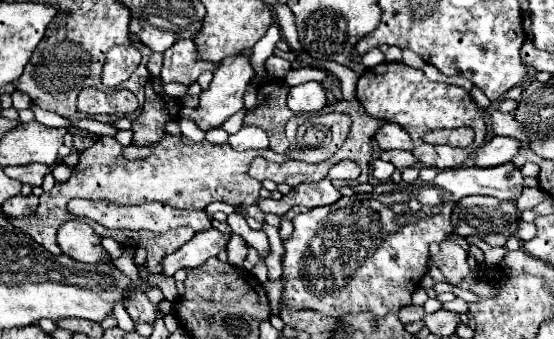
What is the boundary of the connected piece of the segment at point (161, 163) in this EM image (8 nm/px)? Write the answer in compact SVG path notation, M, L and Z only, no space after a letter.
M164 134L160 144L146 144L150 148L150 154L146 158L140 160L128 160L122 150L124 146L114 138L114 136L104 136L100 138L94 146L86 148L80 152L80 160L72 170L72 176L66 182L56 182L54 188L48 194L40 196L40 206L36 210L36 214L28 216L28 218L18 218L18 220L28 220L28 234L40 244L44 246L48 252L52 252L54 256L62 254L62 250L58 248L56 234L60 224L70 220L70 214L66 210L66 204L72 198L106 198L112 200L116 204L142 204L148 200L160 200L164 204L170 204L172 208L188 208L188 210L204 210L210 202L220 200L232 206L248 206L248 204L258 204L260 200L260 188L262 182L254 180L248 174L248 166L254 158L262 156L266 160L284 160L280 158L280 154L276 154L270 148L264 150L234 150L230 144L210 144L206 140L202 142L192 142L188 138L184 138L182 134L172 136L172 134Z

